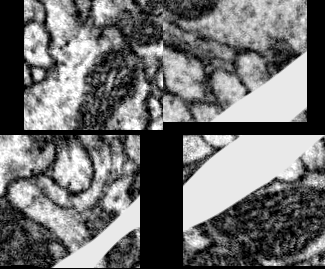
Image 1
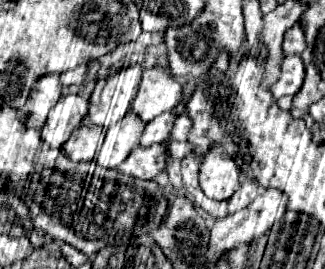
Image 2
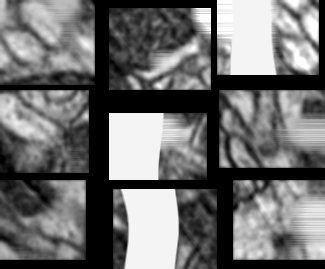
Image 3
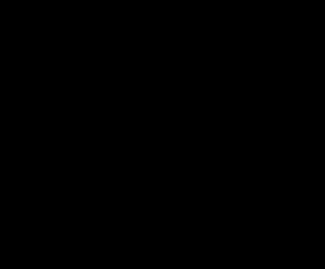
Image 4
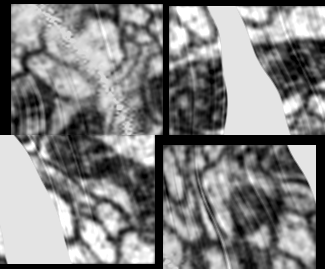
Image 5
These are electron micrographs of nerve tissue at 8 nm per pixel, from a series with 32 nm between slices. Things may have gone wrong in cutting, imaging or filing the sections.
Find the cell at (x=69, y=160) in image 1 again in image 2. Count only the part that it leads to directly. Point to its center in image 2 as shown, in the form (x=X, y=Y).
(x=219, y=180)

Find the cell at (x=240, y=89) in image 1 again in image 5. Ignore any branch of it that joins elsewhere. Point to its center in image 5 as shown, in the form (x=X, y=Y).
(x=92, y=233)

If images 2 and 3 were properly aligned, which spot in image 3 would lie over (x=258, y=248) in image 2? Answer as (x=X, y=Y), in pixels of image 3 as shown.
(x=22, y=151)

